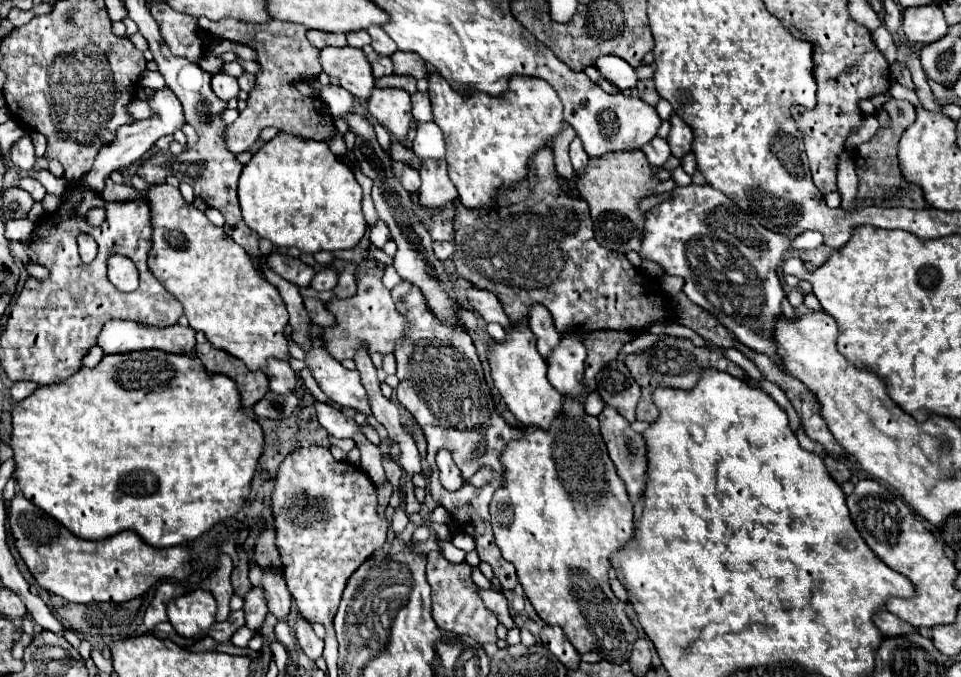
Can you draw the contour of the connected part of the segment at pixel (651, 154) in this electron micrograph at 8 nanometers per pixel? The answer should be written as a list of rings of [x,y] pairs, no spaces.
[[[654,137],[654,141],[650,141],[648,145],[642,147],[642,151],[644,151],[648,163],[650,163],[652,167],[658,167],[658,169],[664,167],[664,163],[668,161],[668,157],[672,155],[668,141],[664,141],[664,139],[660,139],[660,137]]]

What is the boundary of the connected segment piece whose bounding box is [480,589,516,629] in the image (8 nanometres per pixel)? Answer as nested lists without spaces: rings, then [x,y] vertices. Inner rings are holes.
[[[480,589],[480,597],[482,597],[484,605],[496,615],[496,619],[498,619],[506,629],[514,629],[514,627],[516,627],[512,615],[510,615],[508,601],[506,601],[506,597],[504,597],[500,591],[492,591],[492,589],[482,591],[482,589]]]

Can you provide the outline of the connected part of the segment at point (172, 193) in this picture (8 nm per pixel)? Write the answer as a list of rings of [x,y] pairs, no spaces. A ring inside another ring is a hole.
[[[168,183],[152,185],[148,189],[148,205],[152,213],[152,251],[148,257],[148,267],[154,273],[154,277],[172,293],[178,297],[178,301],[184,305],[184,315],[190,321],[190,327],[194,331],[200,331],[206,335],[206,339],[226,353],[238,357],[244,361],[244,365],[250,371],[266,369],[268,359],[280,359],[288,361],[288,337],[284,335],[284,329],[288,325],[288,311],[286,305],[274,285],[270,285],[262,273],[254,267],[250,255],[234,243],[222,227],[216,227],[210,223],[210,219],[204,215],[204,211],[196,209],[192,203],[186,203],[180,191]]]

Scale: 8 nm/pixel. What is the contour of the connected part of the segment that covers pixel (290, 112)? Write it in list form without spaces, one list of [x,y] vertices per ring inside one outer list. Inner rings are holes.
[[[200,17],[200,27],[220,39],[230,39],[242,45],[248,45],[256,51],[256,63],[262,67],[256,73],[256,87],[250,91],[248,99],[246,99],[246,109],[238,115],[238,119],[226,127],[226,147],[232,149],[232,153],[242,153],[246,151],[256,139],[260,129],[264,127],[276,127],[278,131],[284,133],[292,133],[292,135],[300,135],[306,139],[318,139],[320,135],[328,133],[328,119],[332,119],[326,103],[320,97],[304,97],[296,85],[302,81],[308,81],[316,75],[322,73],[322,67],[318,63],[318,49],[314,45],[310,45],[310,41],[306,39],[306,27],[298,25],[298,23],[286,23],[286,21],[270,21],[266,25],[250,25],[250,23],[242,23],[242,21],[234,21],[234,19],[226,19],[226,21],[210,21],[206,17]]]

